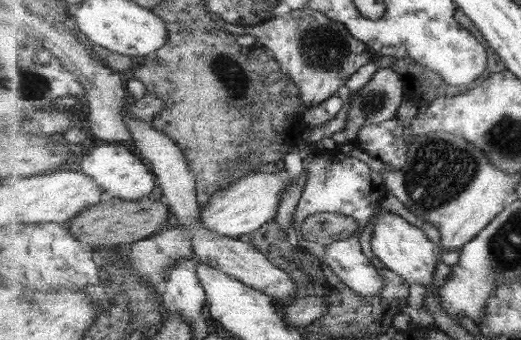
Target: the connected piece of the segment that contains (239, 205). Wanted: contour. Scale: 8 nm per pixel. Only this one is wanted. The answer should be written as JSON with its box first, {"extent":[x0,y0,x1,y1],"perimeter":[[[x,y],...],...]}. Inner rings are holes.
{"extent":[201,168,289,238],"perimeter":[[[284,168],[279,173],[255,173],[244,176],[213,195],[211,201],[202,207],[201,222],[207,230],[223,237],[240,238],[254,233],[279,215],[279,207],[283,203],[288,183],[289,178]]]}

